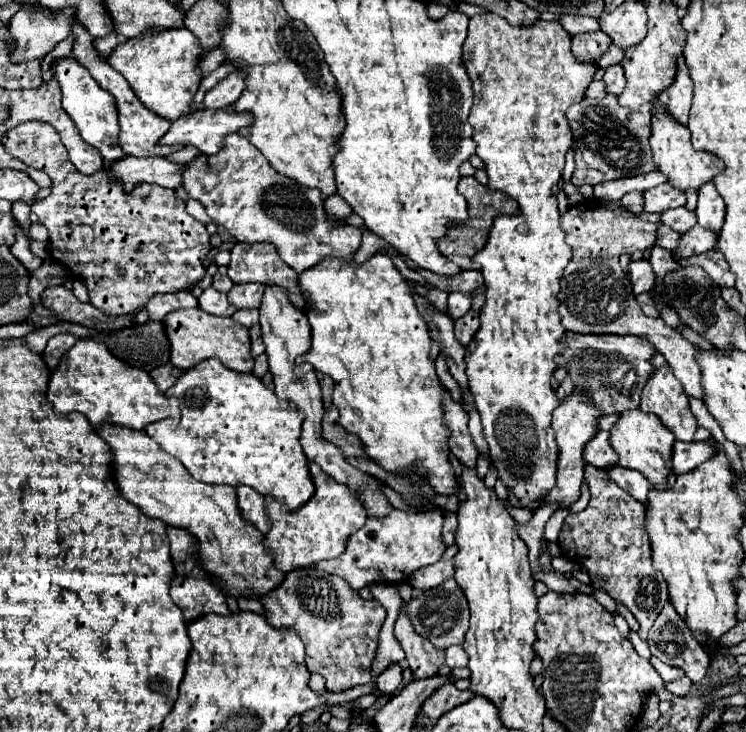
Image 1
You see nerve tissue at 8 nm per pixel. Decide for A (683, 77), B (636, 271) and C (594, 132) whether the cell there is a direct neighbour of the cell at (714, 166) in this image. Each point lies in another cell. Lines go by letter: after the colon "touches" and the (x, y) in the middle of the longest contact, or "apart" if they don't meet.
A: touches (673, 119)
B: apart
C: touches (649, 143)

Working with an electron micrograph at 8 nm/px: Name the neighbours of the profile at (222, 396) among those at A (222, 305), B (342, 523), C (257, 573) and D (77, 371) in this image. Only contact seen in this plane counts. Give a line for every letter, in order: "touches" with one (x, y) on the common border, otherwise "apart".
A: apart
B: touches (304, 502)
C: touches (184, 465)
D: touches (172, 397)

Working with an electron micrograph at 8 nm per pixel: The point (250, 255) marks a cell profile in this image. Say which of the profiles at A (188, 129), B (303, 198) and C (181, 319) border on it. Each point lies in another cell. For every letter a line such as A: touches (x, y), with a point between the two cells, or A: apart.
A: apart
B: touches (276, 251)
C: apart

